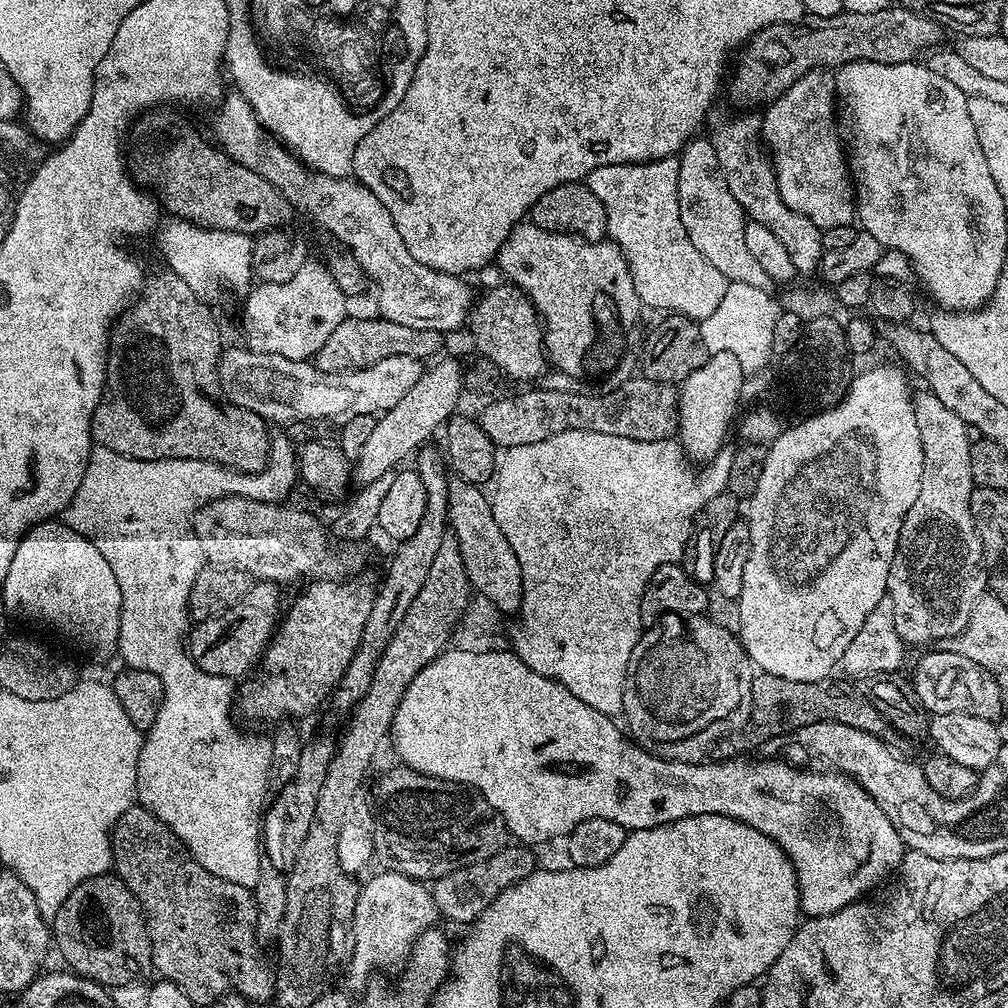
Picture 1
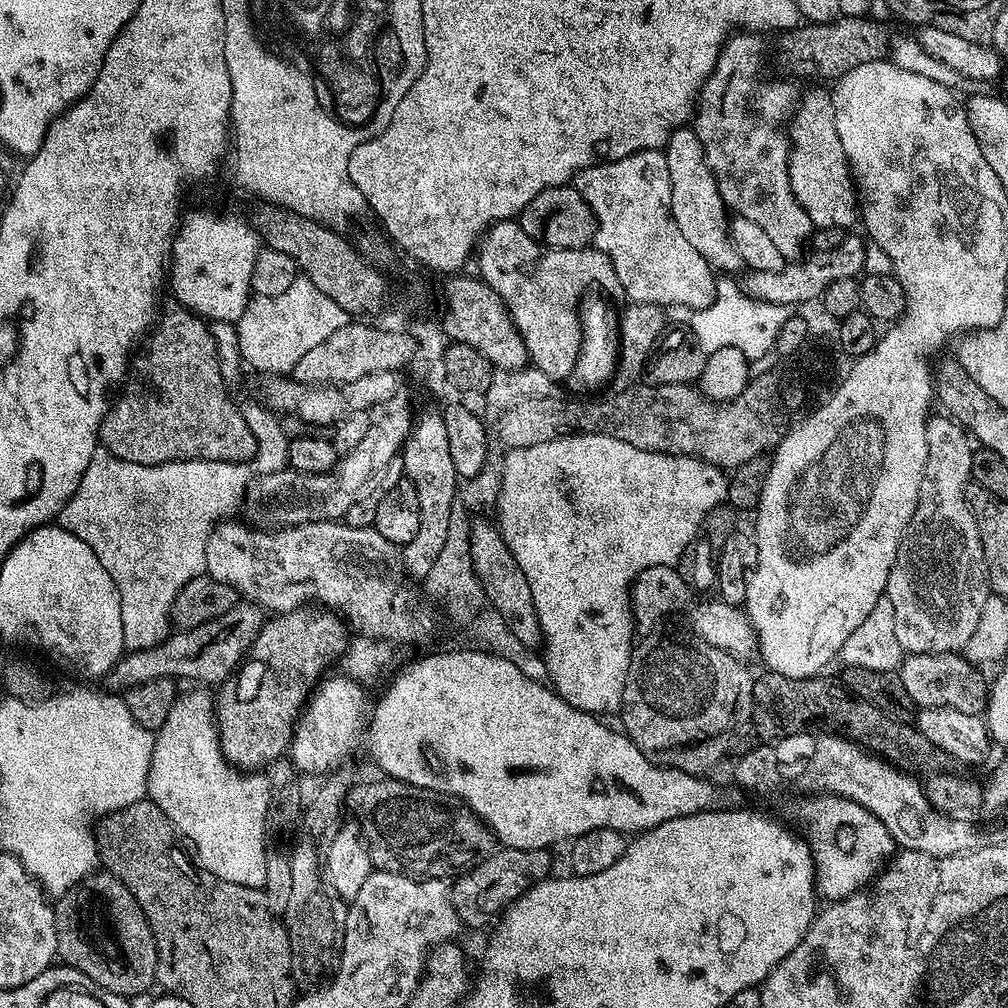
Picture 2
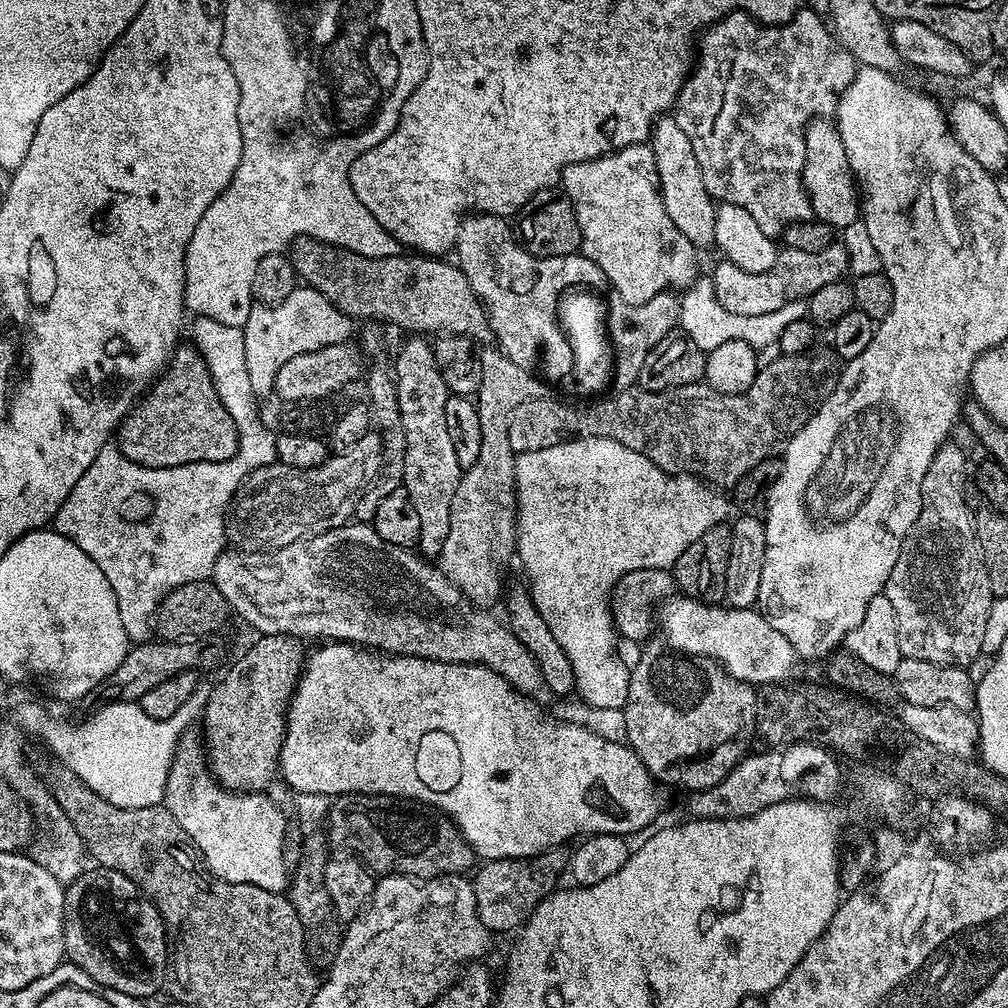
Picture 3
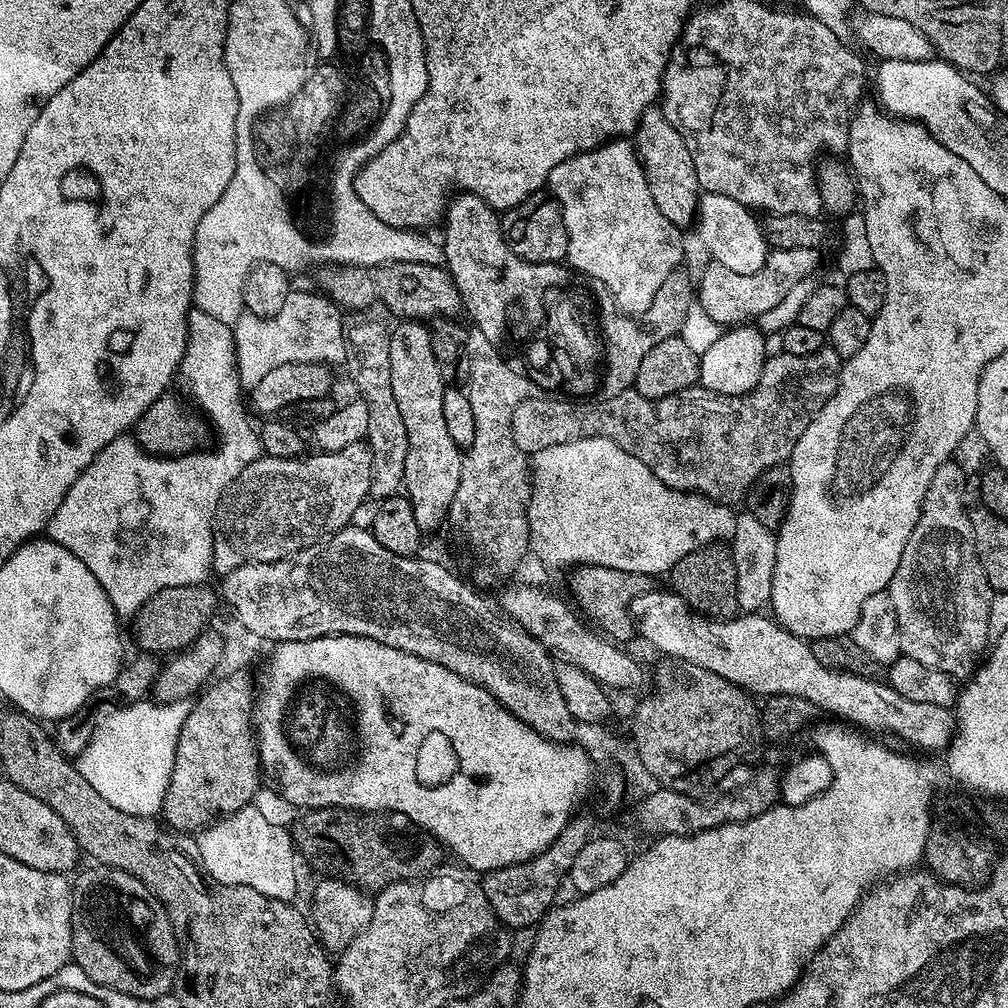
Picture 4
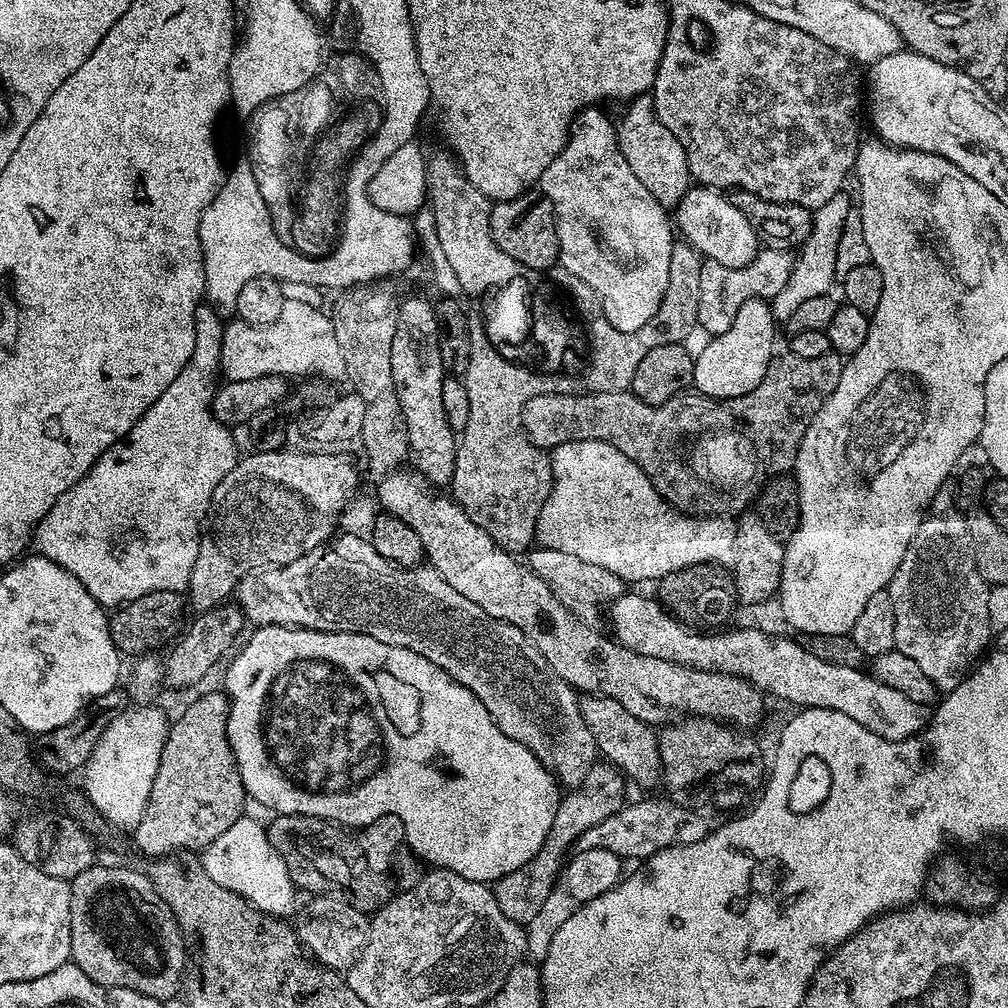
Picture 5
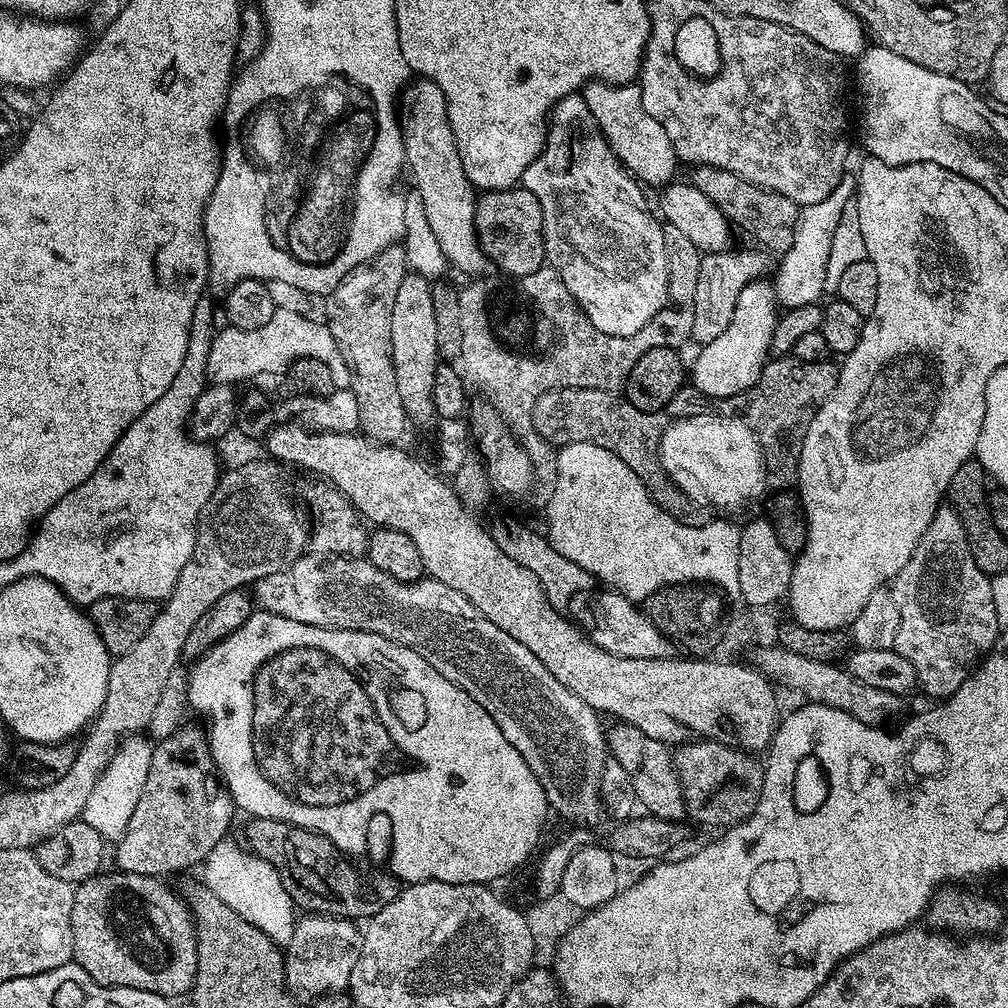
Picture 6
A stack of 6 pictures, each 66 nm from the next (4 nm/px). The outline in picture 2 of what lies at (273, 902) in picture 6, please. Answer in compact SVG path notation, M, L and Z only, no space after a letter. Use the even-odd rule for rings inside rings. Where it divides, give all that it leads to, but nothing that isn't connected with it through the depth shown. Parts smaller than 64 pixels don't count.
M200 686L193 689L193 692L188 692L185 696L184 693L177 695L170 714L166 714L166 722L155 733L156 745L148 771L147 799L152 800L168 815L176 831L194 849L201 868L226 882L238 882L238 886L263 889L267 882L266 864L269 853L262 842L262 821L266 815L265 803L269 799L265 775L237 770L225 760L216 730L213 693Z

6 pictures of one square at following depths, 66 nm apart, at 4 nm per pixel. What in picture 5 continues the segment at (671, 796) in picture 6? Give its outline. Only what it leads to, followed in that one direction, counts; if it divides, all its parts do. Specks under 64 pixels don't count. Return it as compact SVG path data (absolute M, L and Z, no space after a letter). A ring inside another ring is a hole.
M584 694L579 697L582 718L594 734L596 751L607 763L617 767L629 781L652 788L662 780L660 771L660 740L653 725L642 722L609 696Z

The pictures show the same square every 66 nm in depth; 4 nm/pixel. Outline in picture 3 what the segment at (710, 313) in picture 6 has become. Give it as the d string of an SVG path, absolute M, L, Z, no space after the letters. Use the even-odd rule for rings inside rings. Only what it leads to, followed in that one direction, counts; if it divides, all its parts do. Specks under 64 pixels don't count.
M833 242L826 246L826 250L818 250L814 254L806 254L806 250L794 250L785 247L779 253L774 266L761 273L746 273L738 266L721 262L716 268L716 273L710 276L712 288L716 291L716 301L730 314L771 314L786 306L786 302L803 300L814 294L814 290L822 290L835 280L845 279L849 275L848 255L843 243Z

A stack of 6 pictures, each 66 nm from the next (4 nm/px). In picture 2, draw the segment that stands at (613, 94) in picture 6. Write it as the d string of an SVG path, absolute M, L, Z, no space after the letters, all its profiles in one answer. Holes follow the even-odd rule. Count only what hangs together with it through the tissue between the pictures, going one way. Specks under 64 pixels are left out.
M695 127L676 128L670 134L668 143L664 145L664 157L670 178L670 210L674 222L678 222L678 230L686 237L686 242L706 258L712 269L720 274L732 274L742 268L738 250L732 244L728 233L730 213L724 207L722 194L718 194L718 186L714 182L708 163L704 161L704 147L698 142Z

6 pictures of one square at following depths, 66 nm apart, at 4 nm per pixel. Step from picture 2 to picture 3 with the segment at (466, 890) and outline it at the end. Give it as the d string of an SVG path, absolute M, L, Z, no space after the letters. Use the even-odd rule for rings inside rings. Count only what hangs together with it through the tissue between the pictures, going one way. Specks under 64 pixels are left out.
M567 847L551 848L537 856L527 856L526 858L514 858L513 860L490 860L481 863L475 869L476 876L471 877L472 890L474 892L474 902L478 910L478 918L482 918L482 926L486 926L489 932L499 934L519 929L528 916L538 905L548 897L551 892L557 891L561 883L560 875L565 875L570 859L570 852Z

